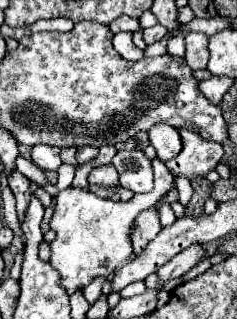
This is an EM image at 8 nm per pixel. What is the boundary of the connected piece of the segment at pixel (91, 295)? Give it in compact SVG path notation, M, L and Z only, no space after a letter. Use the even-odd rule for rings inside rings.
M96 279L92 285L88 285L88 287L84 287L84 299L88 301L88 303L94 303L98 297L100 297L100 289L102 289L102 285L106 283L106 279Z

